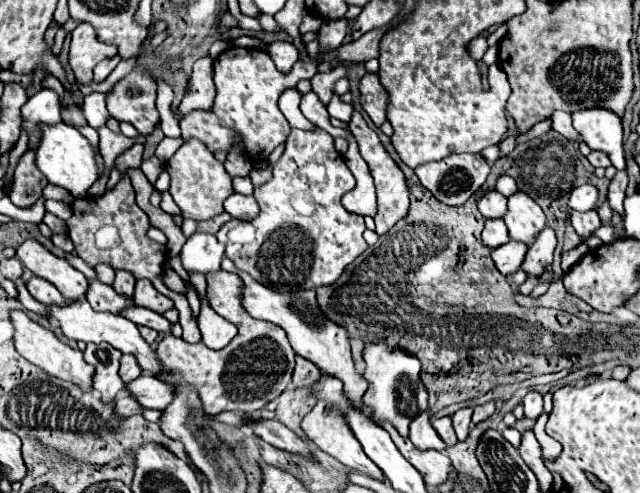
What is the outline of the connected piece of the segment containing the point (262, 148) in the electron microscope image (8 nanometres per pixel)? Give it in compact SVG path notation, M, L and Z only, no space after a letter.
M229 48L215 58L215 86L217 96L211 112L195 110L181 120L183 138L197 138L209 146L209 150L229 152L235 134L241 134L247 156L257 162L267 158L285 138L291 128L281 114L277 100L287 88L295 88L299 80L313 78L317 66L311 62L297 62L289 74L279 74L267 52L255 48Z

